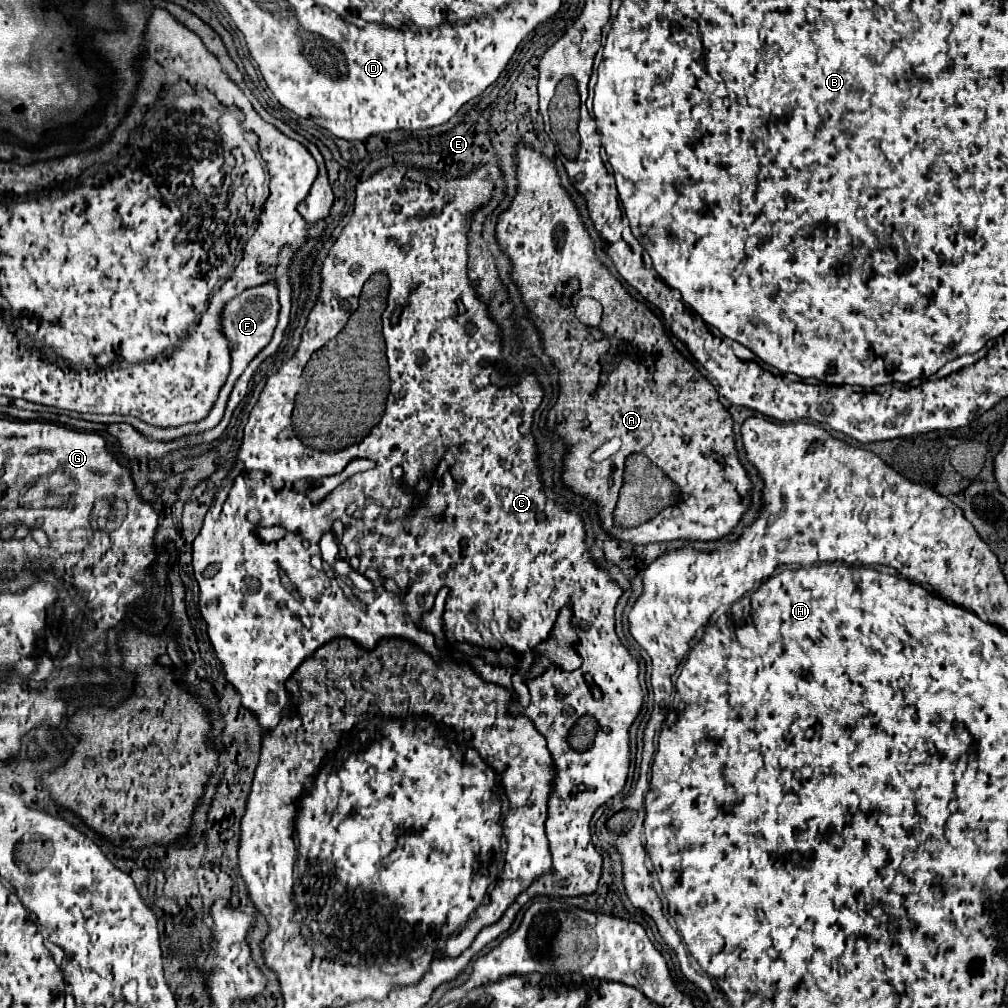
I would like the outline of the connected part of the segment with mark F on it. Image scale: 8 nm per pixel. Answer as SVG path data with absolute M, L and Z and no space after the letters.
M265 282L263 286L247 288L245 292L241 292L239 296L235 296L231 302L227 302L227 306L223 308L223 332L227 334L229 344L231 344L233 364L231 364L231 374L229 374L225 386L221 388L219 398L217 398L215 406L211 408L209 418L205 422L201 420L199 424L186 424L181 426L181 428L155 428L155 426L149 426L149 424L141 422L139 418L133 418L133 416L101 416L101 424L125 422L125 424L131 424L139 434L143 434L143 436L147 436L147 438L151 438L155 442L169 442L169 440L175 440L175 438L193 433L207 432L207 430L215 428L217 422L223 418L223 412L225 412L225 406L227 406L229 394L231 394L237 378L243 374L243 370L247 368L247 364L271 342L273 330L277 326L277 318L279 318L279 290L277 290L277 284L275 282Z

